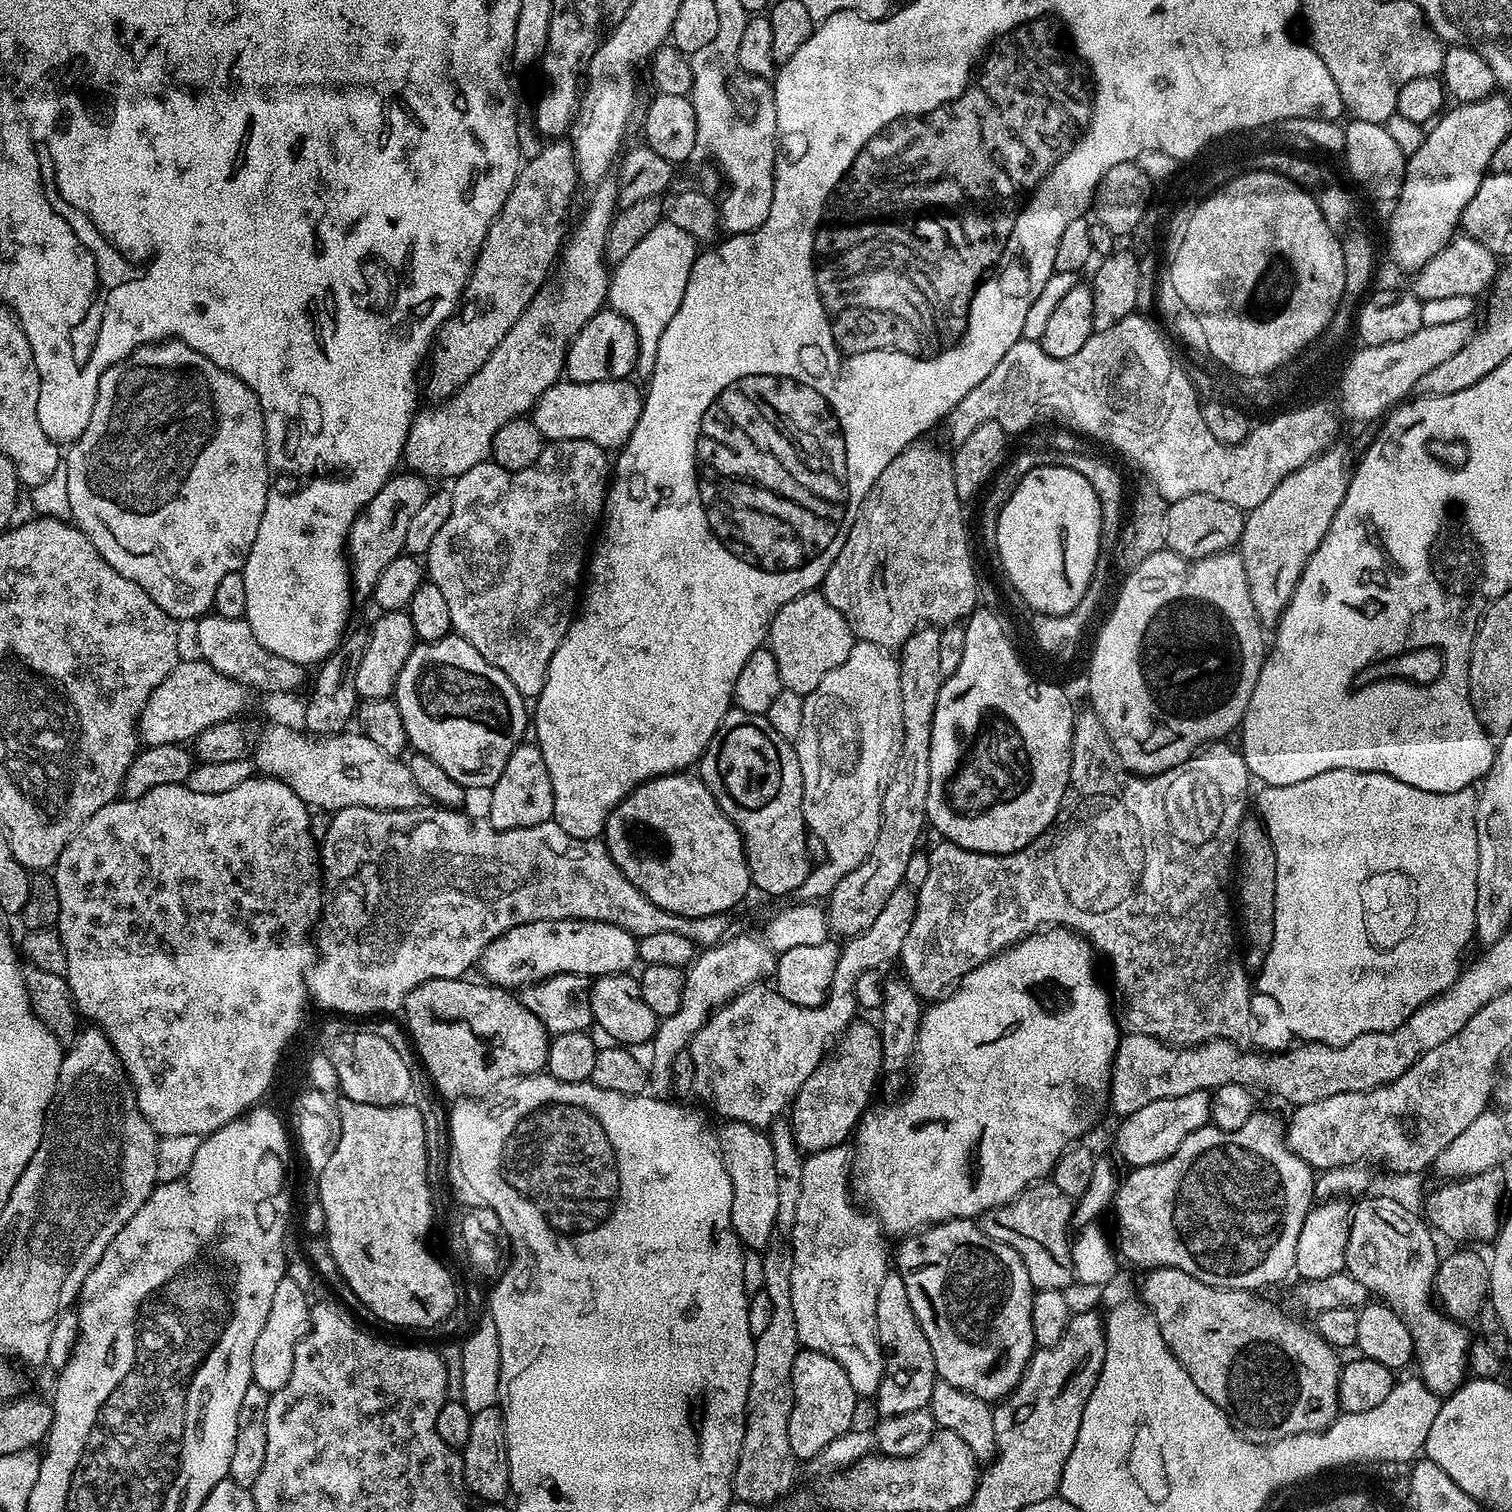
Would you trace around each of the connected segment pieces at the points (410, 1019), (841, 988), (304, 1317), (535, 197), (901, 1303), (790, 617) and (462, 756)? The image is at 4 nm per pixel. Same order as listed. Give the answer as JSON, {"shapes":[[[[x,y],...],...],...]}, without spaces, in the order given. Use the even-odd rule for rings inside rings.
{"shapes":[[[[438,978],[422,982],[404,1000],[402,1009],[403,1023],[407,1035],[414,1045],[419,1063],[424,1064],[430,1079],[444,1096],[463,1098],[466,1096],[486,1096],[496,1085],[515,1076],[537,1075],[548,1062],[548,1041],[550,1034],[522,1006],[519,995],[495,987],[487,982],[471,984],[468,978]]],[[[901,886],[890,894],[886,906],[874,918],[873,924],[862,934],[851,937],[841,947],[838,966],[834,970],[834,982],[828,991],[828,997],[823,1004],[807,1008],[798,1006],[776,991],[775,987],[767,983],[755,984],[738,994],[728,1004],[715,1009],[708,1021],[692,1036],[692,1042],[687,1047],[687,1052],[694,1062],[694,1086],[692,1092],[704,1104],[709,1104],[720,1116],[725,1116],[725,1121],[737,1120],[761,1130],[777,1123],[780,1116],[789,1111],[790,1105],[796,1099],[798,1090],[810,1074],[818,1068],[836,1046],[837,1040],[857,1019],[858,1005],[855,996],[855,983],[867,971],[883,969],[883,964],[888,964],[899,957],[902,942],[906,942],[906,934],[910,934],[910,922],[914,920],[916,909],[916,892]]],[[[285,1274],[282,1282],[274,1286],[274,1298],[270,1306],[270,1314],[266,1318],[266,1326],[262,1326],[262,1334],[258,1334],[258,1342],[254,1342],[252,1355],[252,1382],[269,1394],[282,1390],[286,1382],[290,1382],[290,1370],[294,1366],[294,1350],[298,1342],[307,1334],[312,1323],[310,1299],[300,1289],[300,1284]]],[[[556,138],[547,144],[550,145],[542,149],[533,160],[523,161],[514,186],[490,226],[479,254],[476,255],[476,265],[468,276],[468,285],[464,287],[459,308],[436,334],[430,349],[430,363],[427,365],[428,392],[433,396],[433,401],[443,402],[454,395],[480,369],[482,362],[486,362],[486,358],[494,354],[498,342],[506,338],[510,326],[518,322],[518,318],[528,309],[532,299],[545,287],[547,280],[544,279],[551,268],[553,271],[566,244],[566,233],[569,231],[568,211],[572,208],[572,195],[575,194],[576,188],[578,189],[576,154],[567,139]]],[[[890,1270],[882,1278],[882,1287],[878,1289],[878,1310],[876,1311],[876,1337],[880,1351],[884,1354],[884,1377],[874,1397],[879,1415],[884,1418],[905,1416],[919,1408],[927,1408],[930,1394],[938,1379],[934,1366],[934,1354],[914,1310],[910,1308],[910,1297],[906,1295],[906,1285],[902,1278]]],[[[820,590],[803,592],[798,598],[783,604],[768,626],[766,641],[774,654],[774,662],[778,662],[778,674],[784,687],[803,697],[809,696],[830,670],[842,666],[842,662],[850,658],[853,643],[854,637],[846,618],[826,602]]],[[[455,634],[429,644],[417,643],[410,658],[406,658],[406,666],[402,666],[402,674],[398,674],[394,699],[406,725],[409,745],[419,755],[438,762],[454,782],[468,790],[491,789],[498,782],[510,754],[525,739],[524,731],[530,728],[524,696],[514,682],[510,682],[498,666],[490,666],[470,642]]]]}

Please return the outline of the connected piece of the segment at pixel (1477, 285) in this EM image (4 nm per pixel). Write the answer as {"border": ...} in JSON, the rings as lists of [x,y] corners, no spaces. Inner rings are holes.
{"border":[[[1457,234],[1411,277],[1410,291],[1422,301],[1430,298],[1454,298],[1454,295],[1480,298],[1480,295],[1483,297],[1491,289],[1497,271],[1498,258],[1491,250],[1474,238]]]}

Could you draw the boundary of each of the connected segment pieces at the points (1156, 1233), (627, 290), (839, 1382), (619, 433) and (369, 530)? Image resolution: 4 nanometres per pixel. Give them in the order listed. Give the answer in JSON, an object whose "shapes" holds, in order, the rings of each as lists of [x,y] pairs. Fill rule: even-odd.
{"shapes":[[[[1253,1111],[1251,1118],[1246,1122],[1246,1126],[1242,1126],[1242,1130],[1234,1130],[1227,1132],[1215,1126],[1205,1126],[1194,1130],[1190,1134],[1186,1134],[1186,1138],[1182,1141],[1182,1146],[1178,1146],[1178,1150],[1174,1150],[1174,1154],[1170,1154],[1170,1158],[1166,1158],[1162,1162],[1154,1162],[1153,1165],[1144,1165],[1141,1168],[1133,1167],[1131,1171],[1120,1181],[1120,1189],[1116,1191],[1116,1199],[1114,1201],[1114,1213],[1116,1212],[1116,1236],[1114,1232],[1114,1240],[1118,1245],[1118,1252],[1121,1257],[1124,1256],[1128,1260],[1133,1260],[1138,1267],[1143,1270],[1151,1270],[1154,1268],[1173,1268],[1174,1270],[1182,1270],[1186,1274],[1190,1274],[1190,1278],[1198,1278],[1198,1282],[1209,1284],[1215,1288],[1239,1288],[1241,1290],[1260,1290],[1256,1288],[1264,1288],[1267,1284],[1276,1284],[1279,1280],[1284,1280],[1289,1275],[1293,1275],[1296,1266],[1296,1251],[1298,1250],[1298,1234],[1302,1230],[1302,1222],[1308,1217],[1308,1213],[1314,1204],[1314,1170],[1308,1165],[1305,1160],[1298,1158],[1298,1154],[1294,1154],[1291,1148],[1286,1143],[1286,1128],[1276,1116],[1271,1116],[1268,1112]]],[[[661,222],[654,226],[654,230],[650,230],[650,234],[646,234],[646,238],[642,238],[642,242],[638,242],[638,246],[634,246],[634,250],[630,250],[630,254],[626,254],[626,258],[622,258],[620,264],[611,269],[607,303],[615,312],[622,314],[622,318],[632,323],[638,334],[640,353],[636,359],[636,367],[639,375],[642,374],[641,377],[651,376],[654,370],[654,362],[658,358],[658,341],[666,331],[666,326],[670,326],[670,318],[674,318],[674,314],[678,314],[682,306],[682,294],[686,294],[686,282],[690,278],[692,263],[697,255],[697,241],[686,234],[686,230],[678,230],[678,226]]],[[[801,1350],[794,1358],[794,1370],[792,1371],[792,1409],[790,1410],[790,1450],[794,1450],[797,1461],[815,1461],[834,1438],[853,1431],[852,1419],[856,1416],[856,1403],[858,1397],[854,1386],[850,1386],[850,1378],[846,1378],[846,1370],[821,1352],[809,1352]]],[[[625,378],[576,384],[573,380],[561,379],[536,399],[530,419],[544,435],[545,441],[585,440],[605,450],[619,450],[628,443],[640,412],[644,409],[643,395],[639,391],[636,393],[632,382]]],[[[403,471],[393,474],[390,479],[370,498],[370,502],[354,518],[348,531],[347,555],[350,557],[350,575],[352,590],[357,601],[368,600],[374,586],[378,586],[378,574],[394,562],[404,552],[406,526],[415,512],[422,507],[422,502],[430,495],[430,484],[425,477],[414,472]],[[403,474],[402,476],[400,476]]]]}

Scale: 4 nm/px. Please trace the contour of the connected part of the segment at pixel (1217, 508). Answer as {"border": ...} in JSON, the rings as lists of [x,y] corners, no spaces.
{"border":[[[1187,495],[1184,499],[1171,501],[1165,522],[1165,547],[1184,560],[1201,560],[1229,551],[1240,541],[1244,517],[1243,509],[1209,495]]]}

